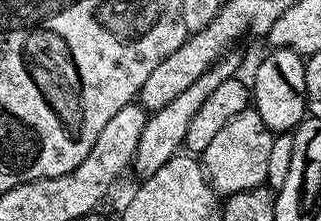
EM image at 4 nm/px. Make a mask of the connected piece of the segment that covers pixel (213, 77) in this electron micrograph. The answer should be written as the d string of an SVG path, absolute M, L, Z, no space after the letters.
M234 53L227 54L212 64L202 77L196 77L196 81L192 81L192 85L188 85L188 89L184 89L184 93L179 93L172 101L168 101L168 105L164 105L164 109L149 112L144 125L144 133L140 133L140 145L136 145L132 164L132 171L138 174L139 180L152 177L152 173L156 173L156 169L160 169L160 165L164 165L164 161L179 154L180 148L186 141L188 125L192 125L192 117L196 117L200 105L204 105L204 101L208 101L209 95L216 90L216 85L224 85L224 81L235 78L238 74L237 57L234 56Z

